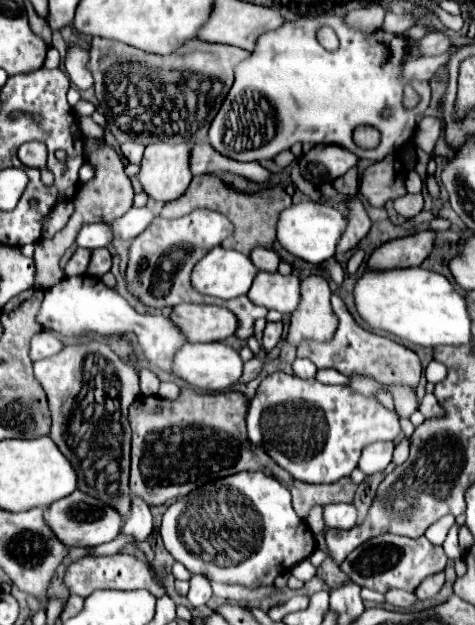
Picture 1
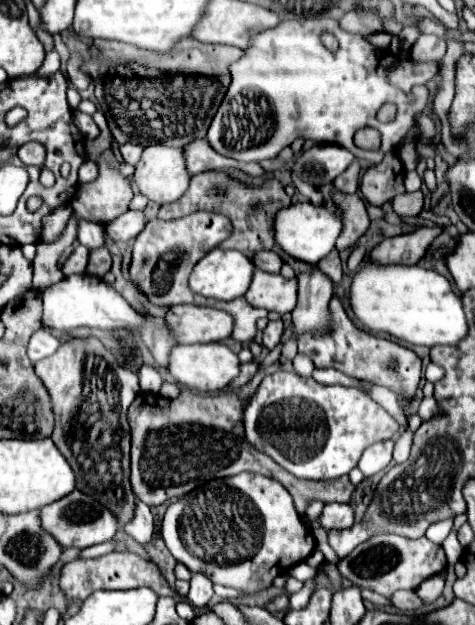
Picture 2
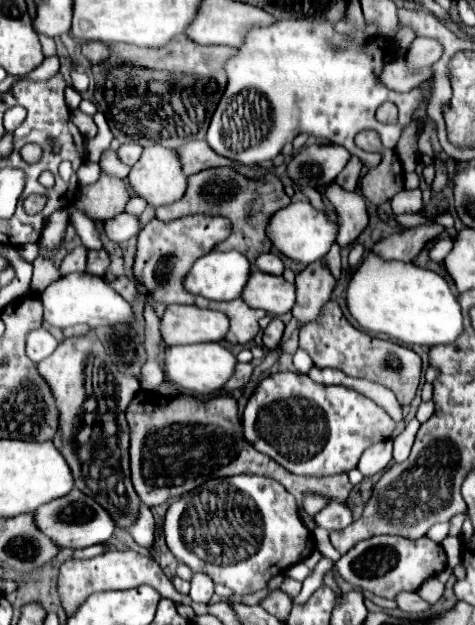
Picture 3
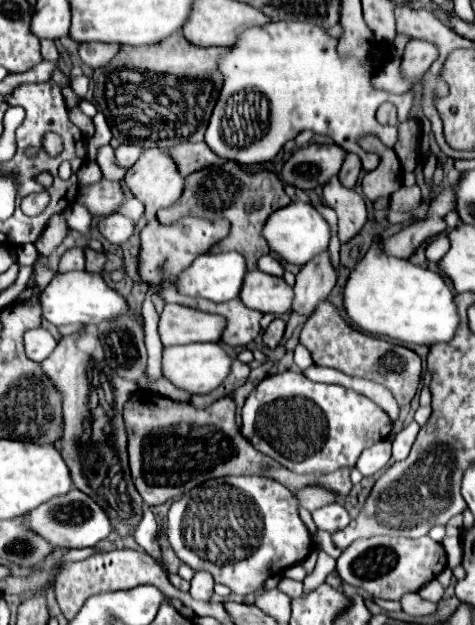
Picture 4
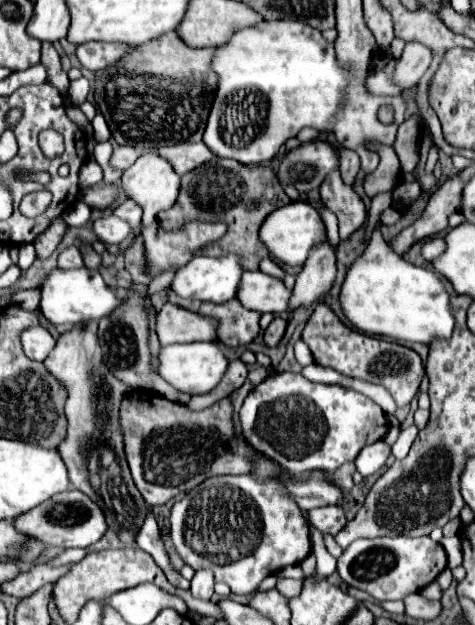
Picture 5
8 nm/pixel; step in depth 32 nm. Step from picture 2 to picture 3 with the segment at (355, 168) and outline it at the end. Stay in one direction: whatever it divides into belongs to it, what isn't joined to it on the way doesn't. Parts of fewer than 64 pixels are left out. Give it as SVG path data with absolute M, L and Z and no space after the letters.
M352 156L352 160L348 162L348 168L344 168L344 172L340 172L340 176L336 178L336 184L348 192L354 192L358 186L360 170L362 170L362 162L356 156Z

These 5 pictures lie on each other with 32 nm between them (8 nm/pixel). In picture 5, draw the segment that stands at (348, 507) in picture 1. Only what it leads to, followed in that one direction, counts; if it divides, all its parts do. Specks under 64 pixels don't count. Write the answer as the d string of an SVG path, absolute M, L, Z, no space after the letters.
M332 504L332 506L322 506L322 508L312 510L310 512L310 522L320 532L336 534L336 532L340 532L348 524L348 518L346 518L346 512L342 510L342 506Z

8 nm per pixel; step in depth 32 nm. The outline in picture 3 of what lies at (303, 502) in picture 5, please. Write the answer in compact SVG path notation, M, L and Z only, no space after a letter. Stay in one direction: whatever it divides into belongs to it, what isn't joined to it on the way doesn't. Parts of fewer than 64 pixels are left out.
M308 496L308 500L304 500L304 510L314 518L326 504L328 500L320 500L320 496Z

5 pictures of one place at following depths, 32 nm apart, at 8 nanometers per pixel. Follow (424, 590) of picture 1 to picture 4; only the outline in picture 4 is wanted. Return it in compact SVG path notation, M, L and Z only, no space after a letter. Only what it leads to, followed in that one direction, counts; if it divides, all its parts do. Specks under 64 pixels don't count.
M434 578L434 580L430 580L428 584L424 584L424 586L418 590L418 594L424 596L428 602L438 602L438 600L442 598L442 594L444 594L444 586Z

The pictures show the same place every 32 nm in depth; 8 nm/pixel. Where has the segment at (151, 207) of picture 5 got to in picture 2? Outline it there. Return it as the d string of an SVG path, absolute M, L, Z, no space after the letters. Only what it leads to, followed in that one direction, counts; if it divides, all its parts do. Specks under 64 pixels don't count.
M146 146L132 178L140 192L152 202L168 204L178 200L190 182L184 160L184 146Z

